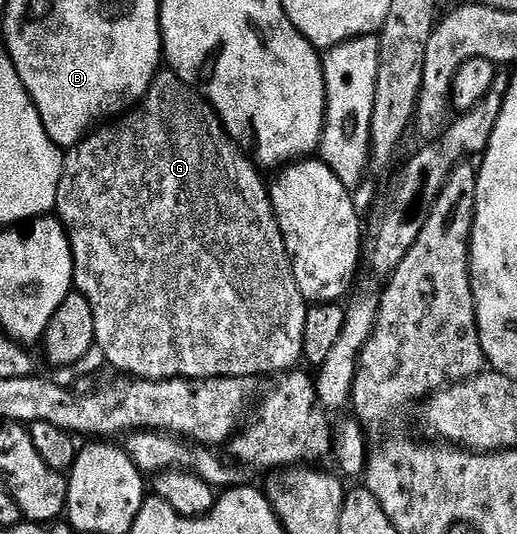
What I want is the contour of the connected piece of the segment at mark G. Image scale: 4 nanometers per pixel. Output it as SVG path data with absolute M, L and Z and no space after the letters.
M171 70L158 71L141 103L110 124L113 124L110 128L98 127L92 134L86 135L80 144L64 153L65 165L55 209L56 219L61 221L69 235L73 283L76 291L81 292L87 302L91 302L91 311L95 314L96 344L103 350L106 365L110 369L118 368L121 371L118 373L138 380L174 380L180 376L184 380L249 376L263 378L265 374L278 375L292 371L303 358L304 323L309 304L299 292L292 257L283 242L279 222L273 213L269 188L266 181L265 184L261 181L262 173L257 165L227 135L216 110L205 101L205 97Z

